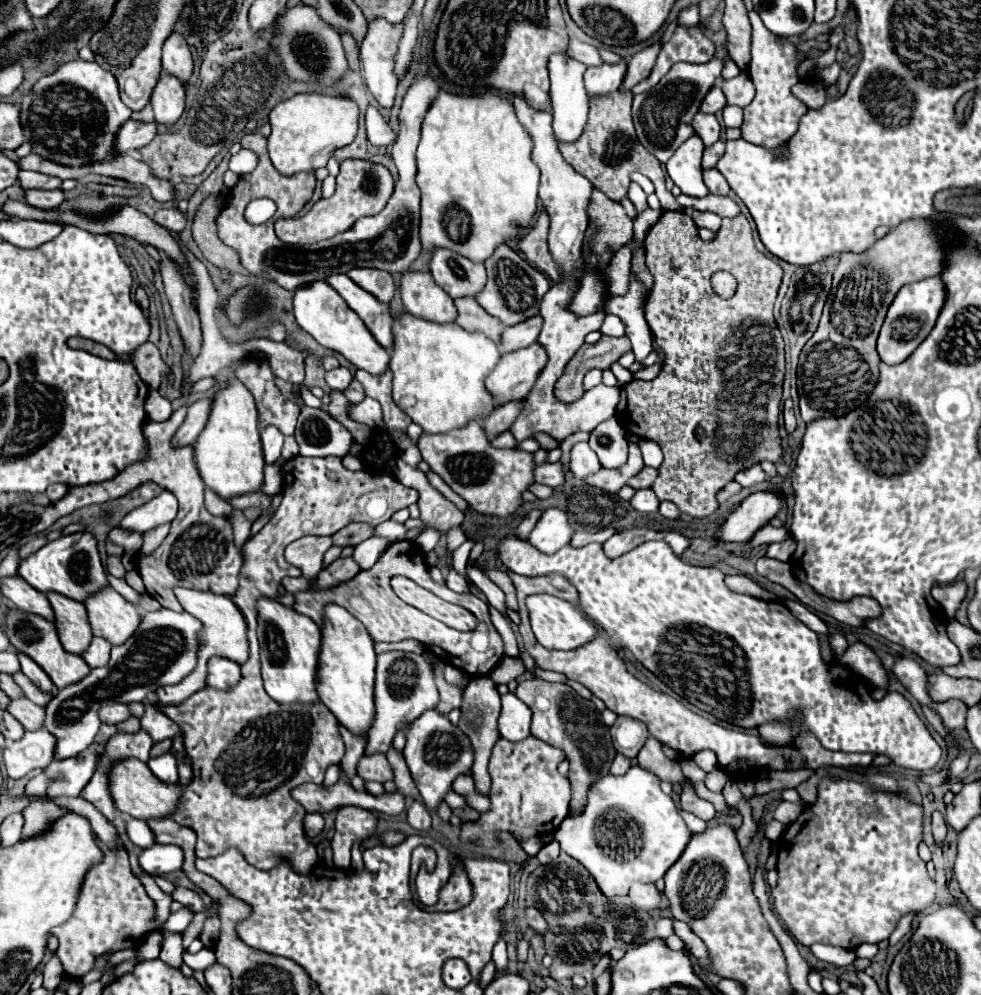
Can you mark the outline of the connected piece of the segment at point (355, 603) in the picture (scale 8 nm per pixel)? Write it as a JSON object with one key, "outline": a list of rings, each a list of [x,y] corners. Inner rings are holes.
{"outline":[[[398,541],[392,543],[382,555],[380,559],[374,563],[372,569],[364,569],[360,571],[352,581],[342,583],[334,589],[320,589],[320,591],[300,591],[294,595],[296,601],[292,605],[292,609],[296,613],[302,613],[306,617],[310,617],[316,625],[322,627],[322,619],[324,619],[324,607],[328,603],[336,603],[344,609],[348,609],[370,633],[372,641],[402,641],[402,639],[416,639],[422,645],[426,645],[426,649],[430,649],[434,655],[438,655],[444,663],[454,665],[456,669],[464,671],[466,675],[488,675],[504,657],[504,641],[502,637],[498,637],[498,631],[494,629],[492,621],[490,621],[490,613],[488,613],[488,605],[484,599],[480,599],[476,593],[454,593],[444,585],[438,585],[432,581],[430,573],[428,573],[428,565],[424,559],[424,553],[414,547],[414,543],[410,541]],[[394,575],[404,575],[410,577],[412,581],[416,581],[420,587],[432,591],[434,595],[438,595],[440,599],[446,599],[450,603],[462,605],[466,609],[470,609],[476,617],[478,617],[478,627],[470,633],[460,633],[448,625],[444,625],[438,619],[432,619],[430,615],[422,613],[420,609],[400,601],[398,595],[394,595],[392,587],[390,587],[390,579]]]}

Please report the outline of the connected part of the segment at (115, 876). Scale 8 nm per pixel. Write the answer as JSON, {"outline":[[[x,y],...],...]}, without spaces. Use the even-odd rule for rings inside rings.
{"outline":[[[104,843],[100,845],[104,851],[104,859],[94,869],[90,869],[90,875],[86,875],[72,917],[64,925],[52,929],[52,933],[60,941],[56,955],[62,961],[64,973],[72,979],[80,979],[82,975],[86,975],[98,955],[138,945],[142,935],[146,935],[154,927],[152,919],[156,913],[156,905],[146,895],[140,879],[132,875],[128,853],[122,847],[118,851],[110,851]]]}

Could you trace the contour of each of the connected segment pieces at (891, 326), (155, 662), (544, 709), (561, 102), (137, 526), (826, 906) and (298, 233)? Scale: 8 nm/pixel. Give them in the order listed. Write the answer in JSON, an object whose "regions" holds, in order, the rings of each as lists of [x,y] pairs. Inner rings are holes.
{"regions":[[[[940,277],[922,279],[916,283],[904,285],[898,291],[892,305],[888,307],[888,313],[886,313],[886,319],[878,337],[878,355],[886,365],[898,365],[906,361],[912,355],[912,351],[928,337],[940,313],[942,301],[944,301],[944,285]]],[[[160,609],[154,613],[144,613],[142,623],[134,637],[126,641],[126,645],[112,647],[112,657],[110,663],[102,669],[92,669],[82,681],[58,691],[58,695],[46,705],[46,729],[58,737],[58,753],[56,759],[66,759],[74,757],[82,749],[90,747],[94,741],[94,735],[98,733],[100,719],[98,719],[98,709],[104,705],[112,705],[116,701],[120,703],[132,703],[132,701],[144,701],[144,697],[152,691],[156,691],[162,685],[174,685],[182,681],[188,673],[194,671],[196,659],[198,659],[198,631],[202,629],[202,623],[192,617],[190,613],[176,613],[170,609]]],[[[526,679],[518,683],[516,695],[532,709],[532,735],[540,737],[542,741],[560,747],[568,761],[570,761],[570,785],[572,785],[572,799],[570,799],[570,815],[582,813],[586,805],[586,791],[598,779],[598,775],[606,775],[610,763],[616,755],[610,727],[604,723],[600,711],[594,707],[592,701],[582,699],[572,687],[566,683],[548,683],[544,679]]],[[[558,53],[550,57],[548,69],[550,69],[550,99],[554,107],[554,139],[558,143],[574,143],[580,139],[588,119],[588,97],[582,81],[586,65],[572,59],[570,55]]],[[[162,491],[152,501],[130,511],[122,519],[122,525],[130,527],[130,530],[144,533],[158,527],[158,525],[170,523],[174,517],[176,517],[176,497],[170,495],[168,491]]],[[[822,779],[822,783],[818,785],[818,801],[806,807],[802,815],[794,823],[788,825],[782,839],[776,843],[776,853],[778,853],[776,871],[780,879],[778,879],[778,885],[772,889],[772,899],[774,899],[774,909],[780,921],[786,925],[788,933],[806,947],[810,947],[812,943],[824,943],[824,945],[834,945],[842,949],[856,949],[862,943],[880,943],[888,939],[904,915],[926,911],[934,903],[934,897],[936,897],[936,883],[928,875],[926,863],[918,855],[920,841],[922,841],[922,807],[908,801],[902,793],[882,793],[862,783],[846,781],[846,779]]],[[[346,159],[340,163],[334,195],[328,199],[316,201],[304,217],[278,219],[276,233],[282,241],[292,243],[292,245],[296,243],[306,245],[306,243],[318,243],[318,241],[330,239],[338,233],[348,231],[358,219],[380,213],[386,207],[392,193],[394,193],[394,177],[384,165],[368,161],[368,159]]]]}

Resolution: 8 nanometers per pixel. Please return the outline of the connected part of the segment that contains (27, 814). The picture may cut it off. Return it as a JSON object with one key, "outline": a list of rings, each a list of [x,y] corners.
{"outline":[[[32,799],[24,809],[24,831],[22,837],[30,837],[30,833],[38,833],[38,829],[46,829],[46,821],[50,817],[58,817],[60,807],[56,803],[50,803],[50,799]]]}

